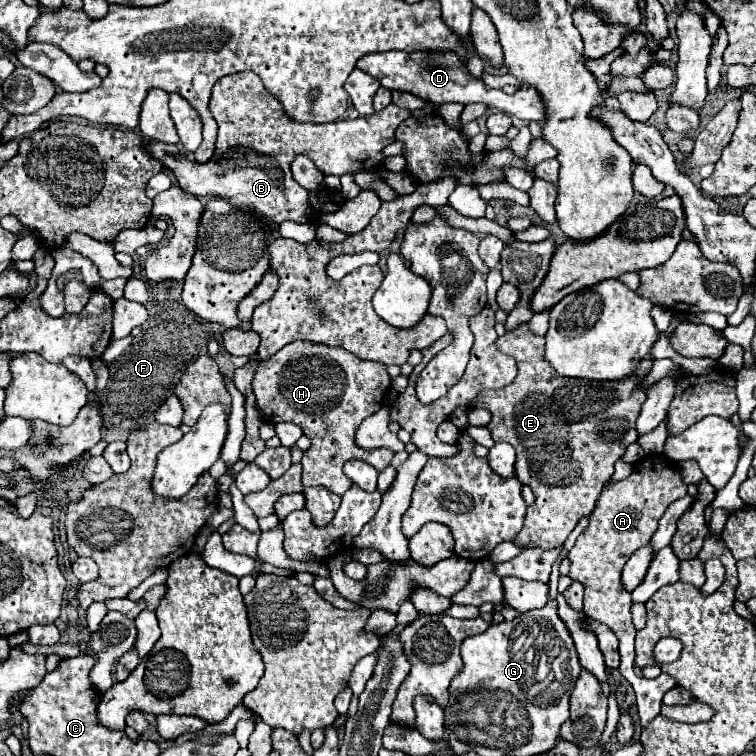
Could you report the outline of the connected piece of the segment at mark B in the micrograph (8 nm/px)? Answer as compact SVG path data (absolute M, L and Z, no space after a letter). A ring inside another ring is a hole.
M235 73L221 77L211 93L209 109L219 125L215 153L211 161L189 161L179 145L167 145L159 141L149 143L149 151L165 167L173 171L185 193L195 197L219 197L229 201L241 211L253 211L267 217L273 223L295 221L313 223L307 191L295 183L289 165L297 153L311 155L315 165L324 175L342 176L365 169L365 161L371 161L371 169L381 167L381 149L395 137L395 129L405 121L411 111L399 109L393 103L369 117L359 115L355 121L339 119L327 125L297 123L289 119L275 97L271 97L261 79L255 73Z

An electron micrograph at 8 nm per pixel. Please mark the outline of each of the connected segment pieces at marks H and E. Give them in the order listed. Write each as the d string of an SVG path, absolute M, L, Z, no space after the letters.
M293 341L285 345L281 351L277 351L273 357L261 361L255 369L253 377L253 393L257 397L257 407L265 415L267 421L291 421L301 427L303 435L311 439L309 451L303 453L301 465L303 465L303 485L321 485L329 491L343 495L351 487L351 479L345 477L341 471L343 463L349 459L363 459L371 461L371 465L377 471L383 471L391 465L393 451L391 449L363 449L355 443L355 431L367 419L369 415L377 413L381 409L381 399L385 399L387 389L391 387L391 377L387 373L387 367L377 361L363 361L355 357L353 353L347 353L345 349L331 349L329 345L315 345L309 341Z
M519 325L517 329L505 333L495 341L495 345L501 353L507 353L517 361L519 373L515 381L503 389L481 391L475 405L491 411L491 421L487 429L491 431L493 441L505 441L515 447L515 477L523 485L529 485L535 493L535 503L527 507L525 523L519 531L519 537L515 539L515 545L543 549L563 545L577 521L583 515L589 515L595 507L603 485L613 475L613 463L625 453L627 445L637 441L635 419L647 397L647 387L641 387L641 381L651 371L655 359L643 361L643 365L639 365L639 373L635 373L635 377L627 377L627 381L587 381L557 375L555 369L543 359L545 339L529 333L527 325Z

